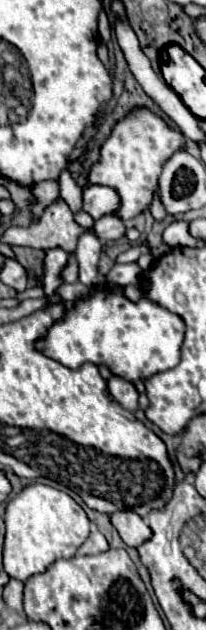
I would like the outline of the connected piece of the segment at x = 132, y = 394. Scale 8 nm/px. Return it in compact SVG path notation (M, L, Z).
M113 375L107 381L107 387L109 387L109 393L113 395L113 399L119 405L123 405L131 413L137 413L139 411L139 403L137 403L139 401L139 393L137 393L137 389L135 389L133 383L129 383L129 381Z

